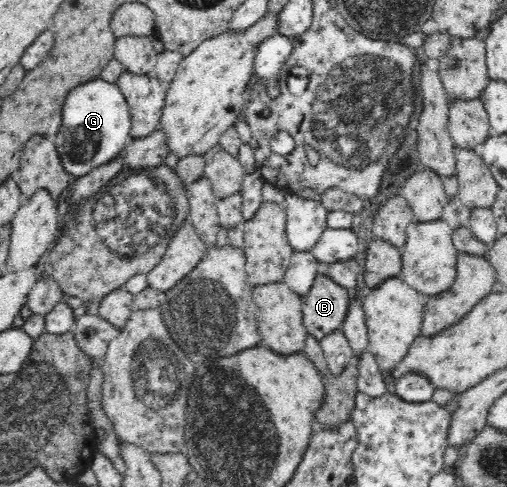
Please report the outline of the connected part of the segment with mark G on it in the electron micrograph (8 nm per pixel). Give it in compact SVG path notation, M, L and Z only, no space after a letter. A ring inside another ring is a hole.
M97 77L67 93L61 109L61 127L53 142L64 169L78 178L119 156L131 139L130 127L131 114L123 92L117 84Z

